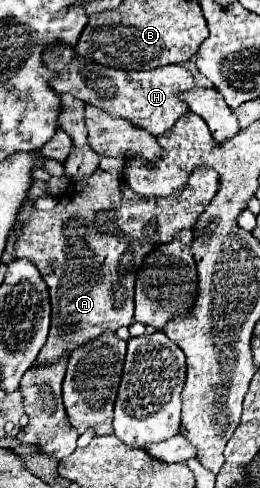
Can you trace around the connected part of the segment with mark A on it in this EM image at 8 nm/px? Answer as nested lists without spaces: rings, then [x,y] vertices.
[[[198,166],[190,174],[186,188],[178,196],[168,198],[144,198],[132,192],[120,176],[112,176],[98,168],[88,182],[70,184],[68,190],[62,194],[64,198],[60,198],[60,204],[54,210],[34,210],[16,242],[16,258],[30,260],[38,268],[50,290],[50,334],[34,366],[50,366],[60,358],[68,358],[74,350],[78,350],[78,346],[92,342],[106,330],[116,332],[120,326],[130,326],[134,322],[134,282],[138,266],[142,264],[146,254],[154,250],[154,246],[174,240],[174,236],[186,228],[192,230],[200,214],[214,198],[216,190],[218,174],[204,166]]]

